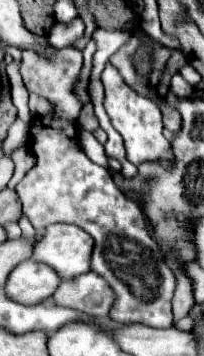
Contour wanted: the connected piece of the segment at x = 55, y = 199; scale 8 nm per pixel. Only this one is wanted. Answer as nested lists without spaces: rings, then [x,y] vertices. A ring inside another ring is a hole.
[[[49,49],[45,55],[33,51],[21,51],[21,75],[29,93],[43,95],[51,101],[53,111],[37,117],[31,125],[31,145],[29,149],[35,155],[35,165],[25,173],[21,183],[17,185],[17,195],[23,203],[23,213],[27,213],[31,225],[37,231],[51,223],[71,223],[85,229],[95,239],[95,251],[91,259],[91,269],[105,277],[105,281],[117,293],[117,301],[111,309],[111,319],[117,323],[141,323],[147,327],[171,327],[173,313],[171,313],[171,297],[175,289],[175,277],[163,261],[163,253],[159,251],[157,243],[149,237],[143,213],[139,205],[127,199],[117,185],[113,185],[111,173],[93,163],[79,143],[79,129],[77,117],[81,113],[83,103],[75,97],[75,85],[79,81],[79,73],[83,67],[83,55],[77,49]]]

